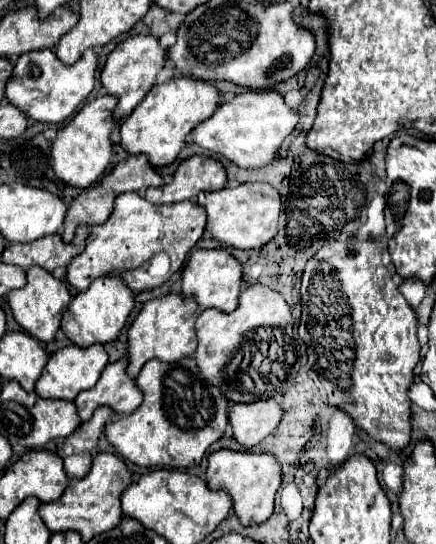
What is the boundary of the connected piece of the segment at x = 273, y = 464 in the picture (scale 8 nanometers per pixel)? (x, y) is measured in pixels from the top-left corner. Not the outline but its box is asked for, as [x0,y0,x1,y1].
[206,449,282,527]

